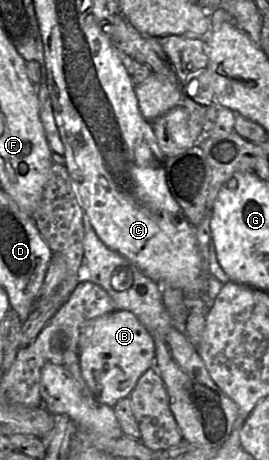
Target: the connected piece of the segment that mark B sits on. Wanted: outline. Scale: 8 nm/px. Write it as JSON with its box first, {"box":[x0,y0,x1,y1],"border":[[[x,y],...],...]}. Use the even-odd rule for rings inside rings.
{"box":[79,310,155,408],"border":[[[115,310],[84,327],[79,341],[79,364],[95,400],[113,408],[119,400],[129,397],[138,379],[155,366],[153,336],[136,315]]]}

